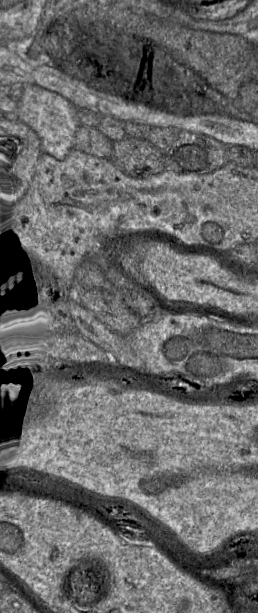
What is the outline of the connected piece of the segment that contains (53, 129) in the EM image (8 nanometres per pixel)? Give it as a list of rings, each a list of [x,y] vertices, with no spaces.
[[[23,85],[16,118],[38,135],[43,153],[63,160],[74,149],[76,131],[80,126],[78,109],[60,94],[38,85]]]

